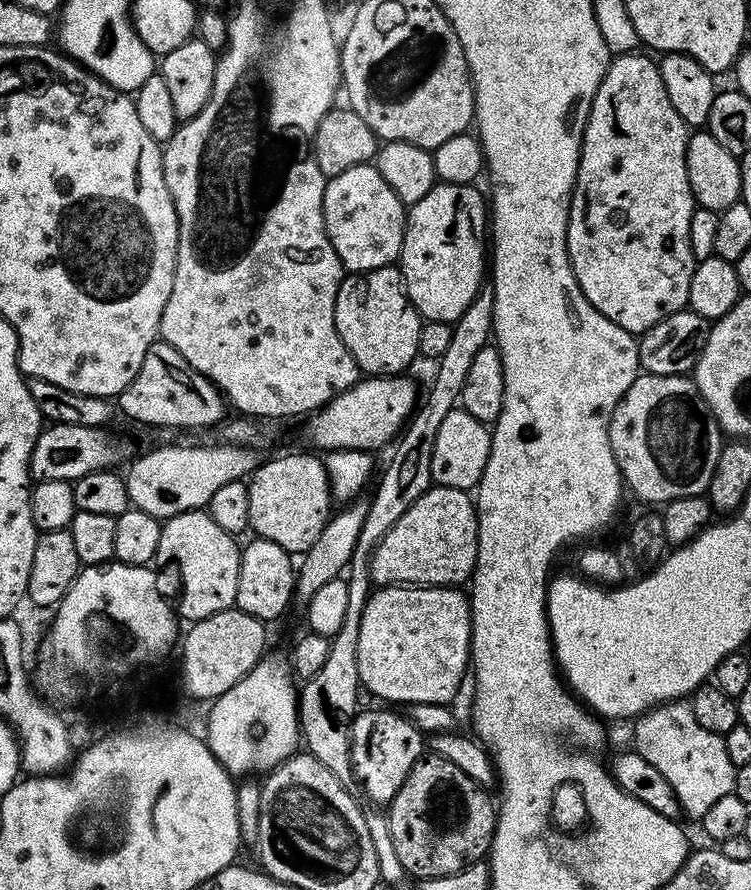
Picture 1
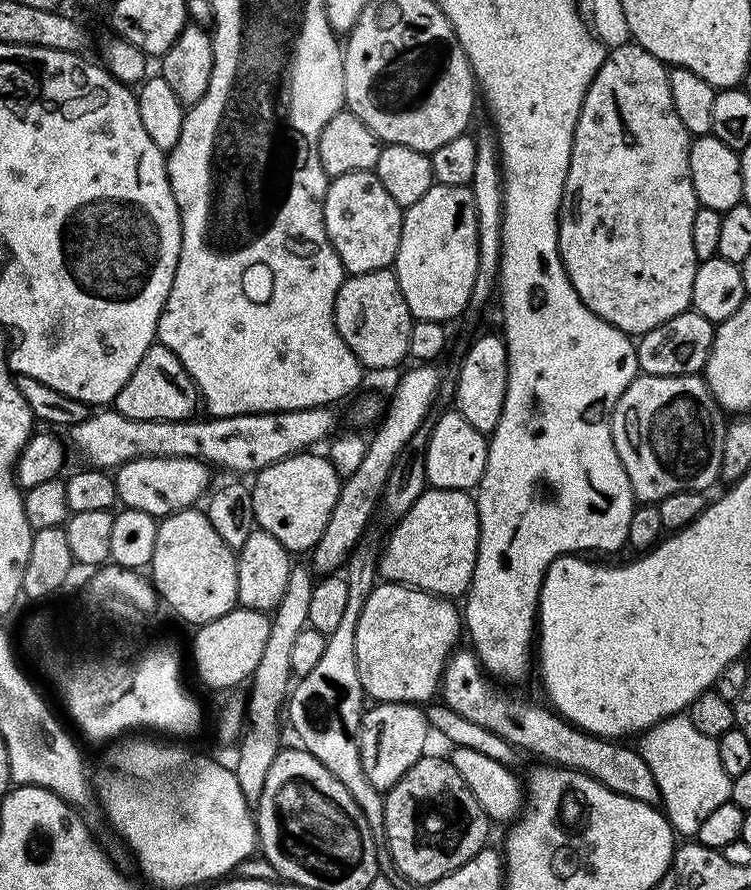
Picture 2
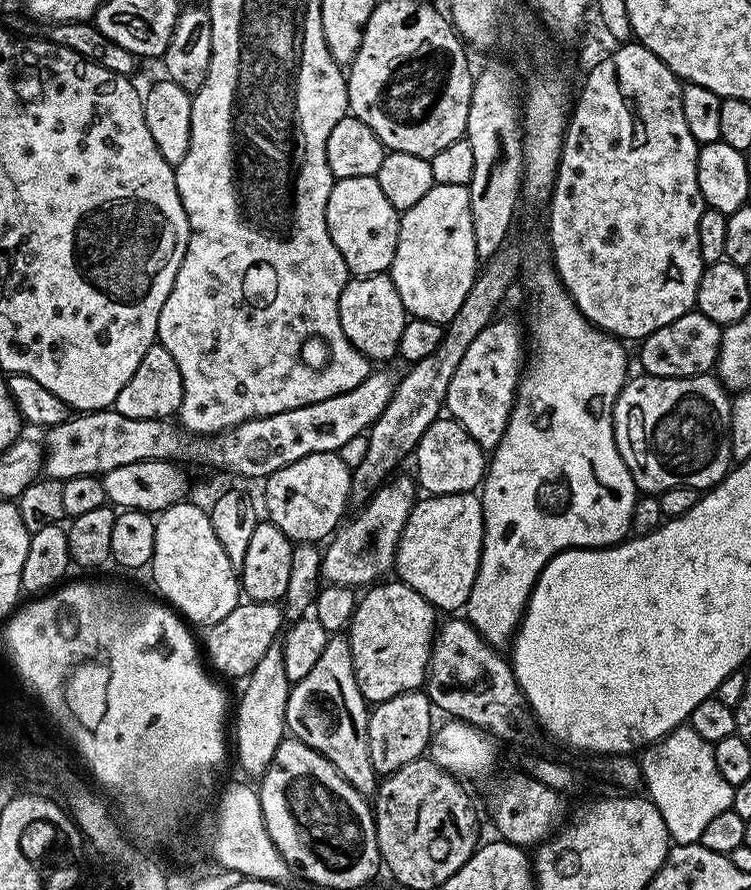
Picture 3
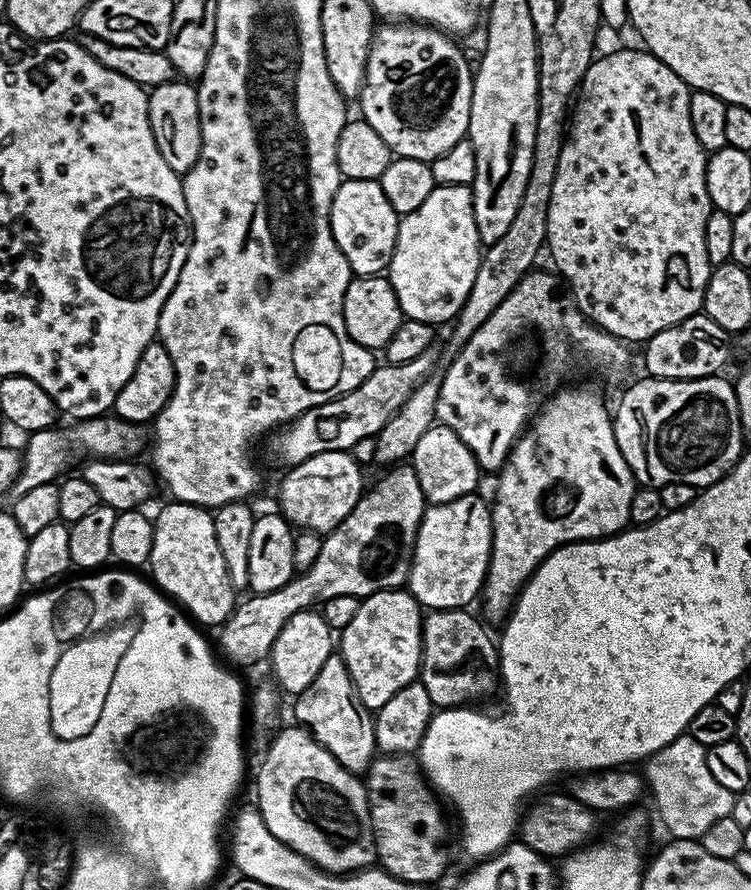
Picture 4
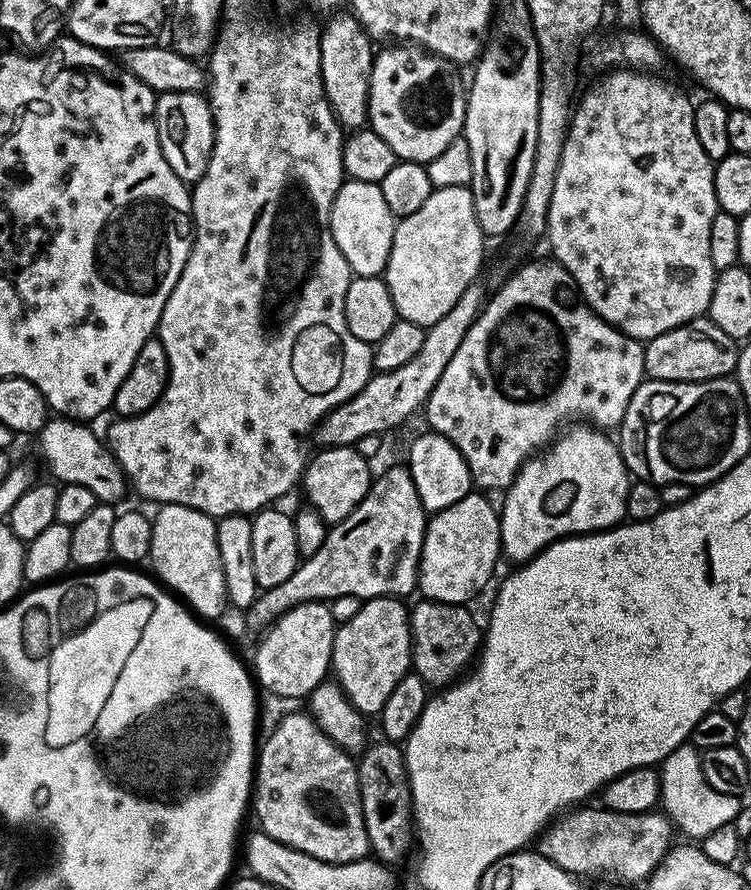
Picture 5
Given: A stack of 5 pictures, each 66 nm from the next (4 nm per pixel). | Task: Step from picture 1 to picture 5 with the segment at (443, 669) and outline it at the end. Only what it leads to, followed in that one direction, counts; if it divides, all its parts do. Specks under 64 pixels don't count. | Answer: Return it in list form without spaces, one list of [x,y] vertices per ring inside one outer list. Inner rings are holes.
[[[375,596],[361,603],[358,614],[350,622],[339,625],[332,647],[334,679],[359,712],[378,714],[386,706],[386,698],[394,694],[394,686],[409,675],[412,662],[412,635],[408,625],[409,609],[395,596]]]

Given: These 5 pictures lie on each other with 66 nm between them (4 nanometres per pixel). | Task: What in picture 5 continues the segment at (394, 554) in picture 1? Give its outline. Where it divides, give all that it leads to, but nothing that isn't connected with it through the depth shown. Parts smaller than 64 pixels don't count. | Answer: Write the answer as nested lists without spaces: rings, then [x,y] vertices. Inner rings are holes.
[[[473,490],[462,497],[454,506],[446,510],[431,513],[427,526],[424,527],[424,541],[420,555],[420,583],[418,592],[423,599],[433,600],[439,604],[467,605],[492,580],[492,571],[496,563],[502,560],[500,546],[500,513],[497,505],[487,500],[487,495]]]

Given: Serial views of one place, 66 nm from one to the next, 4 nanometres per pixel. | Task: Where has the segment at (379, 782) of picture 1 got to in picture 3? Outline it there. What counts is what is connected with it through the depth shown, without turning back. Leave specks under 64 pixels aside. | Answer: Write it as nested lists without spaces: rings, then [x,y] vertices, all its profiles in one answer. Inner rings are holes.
[[[427,691],[403,692],[394,698],[384,700],[375,705],[368,713],[368,746],[370,762],[378,774],[387,774],[406,766],[406,762],[414,762],[421,759],[429,751],[434,735],[434,723],[432,724],[434,709],[428,698]]]

